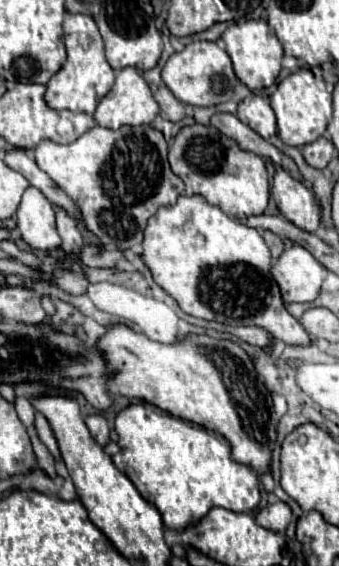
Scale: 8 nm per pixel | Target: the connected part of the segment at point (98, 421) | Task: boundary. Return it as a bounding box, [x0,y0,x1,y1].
[85,415,109,447]

